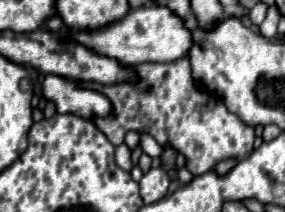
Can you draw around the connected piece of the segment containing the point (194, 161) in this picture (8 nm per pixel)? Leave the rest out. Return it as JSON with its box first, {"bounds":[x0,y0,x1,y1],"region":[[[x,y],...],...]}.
{"bounds":[80,58,254,176],"region":[[[188,58],[170,64],[140,64],[134,66],[140,76],[138,84],[116,84],[116,86],[96,86],[94,82],[80,82],[92,90],[106,94],[114,106],[114,114],[108,118],[98,118],[96,126],[106,134],[106,138],[118,146],[124,142],[128,130],[150,134],[160,146],[172,144],[188,160],[186,168],[200,176],[208,172],[214,164],[226,158],[244,158],[252,152],[254,128],[246,126],[236,114],[228,112],[226,106],[202,92],[192,78]]]}

